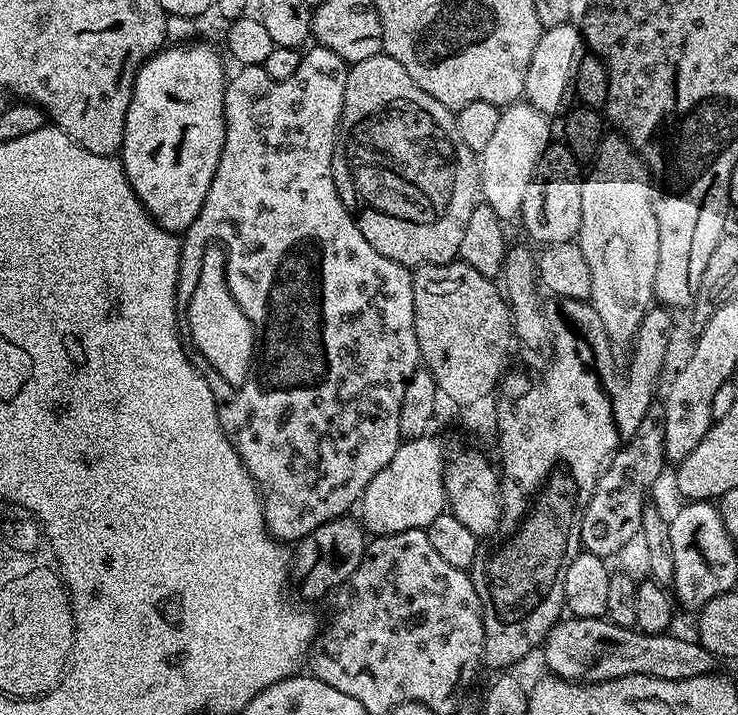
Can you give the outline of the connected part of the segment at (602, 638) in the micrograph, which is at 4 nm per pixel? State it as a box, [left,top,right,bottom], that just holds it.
[542,617,718,683]

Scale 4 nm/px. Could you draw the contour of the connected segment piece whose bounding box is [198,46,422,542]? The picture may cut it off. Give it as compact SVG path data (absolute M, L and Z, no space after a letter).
M312 46L308 53L303 53L298 70L290 74L290 78L275 80L270 78L270 74L266 74L263 66L244 66L233 80L231 77L227 81L224 90L226 138L218 170L210 182L210 190L206 194L206 202L198 221L198 228L212 232L211 239L223 248L227 256L225 278L229 289L255 332L254 363L245 378L244 396L240 396L240 404L248 404L248 408L244 408L248 416L240 420L240 416L236 416L236 408L232 408L232 412L228 412L228 420L222 421L220 425L228 433L244 469L256 483L256 491L260 493L264 506L264 525L268 527L268 535L281 542L298 542L306 534L318 530L318 526L345 515L349 511L348 507L351 504L353 507L359 501L370 478L374 478L374 474L378 474L378 470L382 470L382 466L386 466L386 462L394 458L402 443L402 398L406 394L410 378L422 364L414 330L412 272L405 265L378 254L378 250L374 250L374 246L370 246L370 242L362 238L362 230L356 225L353 213L348 213L348 208L336 189L336 176L332 173L331 164L332 159L335 161L338 156L338 133L340 116L344 112L348 70L349 65L338 54L334 54L334 50Z

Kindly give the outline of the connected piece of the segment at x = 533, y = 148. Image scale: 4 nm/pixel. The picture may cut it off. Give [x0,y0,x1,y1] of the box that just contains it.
[478,102,553,222]

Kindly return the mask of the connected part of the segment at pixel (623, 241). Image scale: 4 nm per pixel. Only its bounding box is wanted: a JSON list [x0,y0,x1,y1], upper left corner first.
[578,139,658,348]

